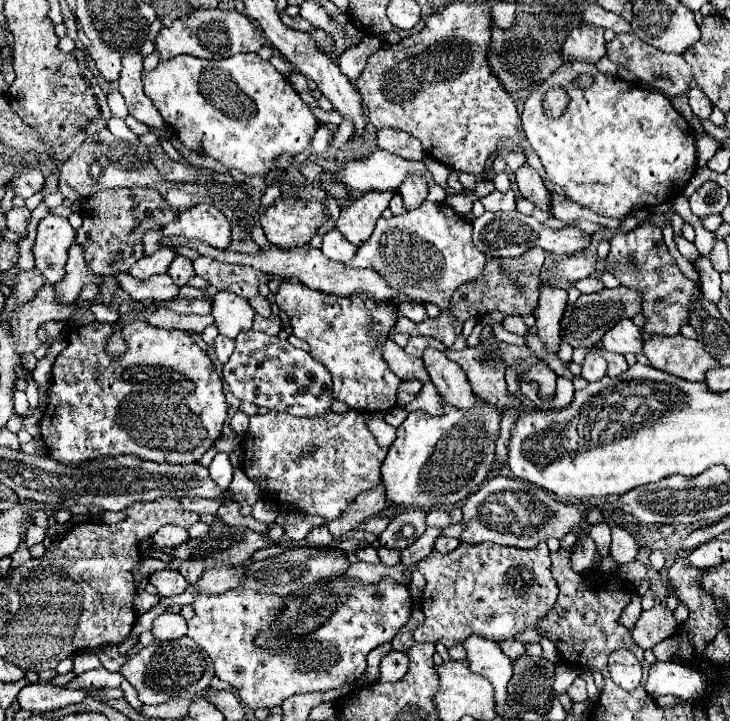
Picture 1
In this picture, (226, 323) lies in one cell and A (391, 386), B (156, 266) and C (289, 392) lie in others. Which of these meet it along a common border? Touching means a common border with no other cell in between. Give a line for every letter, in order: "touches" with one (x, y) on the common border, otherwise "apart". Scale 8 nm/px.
A: apart
B: apart
C: touches (242, 331)

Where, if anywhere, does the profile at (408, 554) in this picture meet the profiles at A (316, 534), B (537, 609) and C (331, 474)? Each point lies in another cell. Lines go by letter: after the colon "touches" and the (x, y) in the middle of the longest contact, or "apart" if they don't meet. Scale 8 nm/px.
A: apart
B: touches (425, 557)
C: apart

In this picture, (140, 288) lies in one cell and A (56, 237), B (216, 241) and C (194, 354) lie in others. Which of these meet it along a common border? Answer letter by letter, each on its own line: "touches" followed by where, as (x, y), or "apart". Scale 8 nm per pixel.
A: apart
B: apart
C: apart

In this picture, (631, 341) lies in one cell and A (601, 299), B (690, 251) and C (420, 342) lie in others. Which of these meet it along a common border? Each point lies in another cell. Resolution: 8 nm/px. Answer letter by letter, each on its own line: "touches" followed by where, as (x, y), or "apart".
A: touches (612, 327)
B: apart
C: apart

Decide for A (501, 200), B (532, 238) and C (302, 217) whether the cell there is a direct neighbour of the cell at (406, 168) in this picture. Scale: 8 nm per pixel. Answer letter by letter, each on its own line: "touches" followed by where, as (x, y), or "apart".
A: apart
B: apart
C: apart

